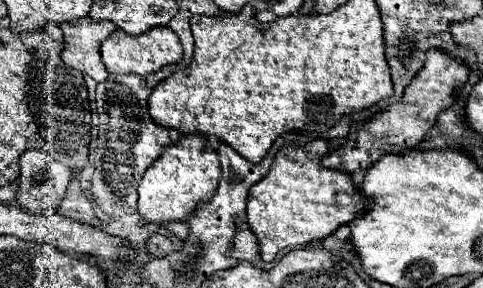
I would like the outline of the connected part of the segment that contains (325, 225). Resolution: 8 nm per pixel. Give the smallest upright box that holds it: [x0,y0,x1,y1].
[246,139,364,261]

